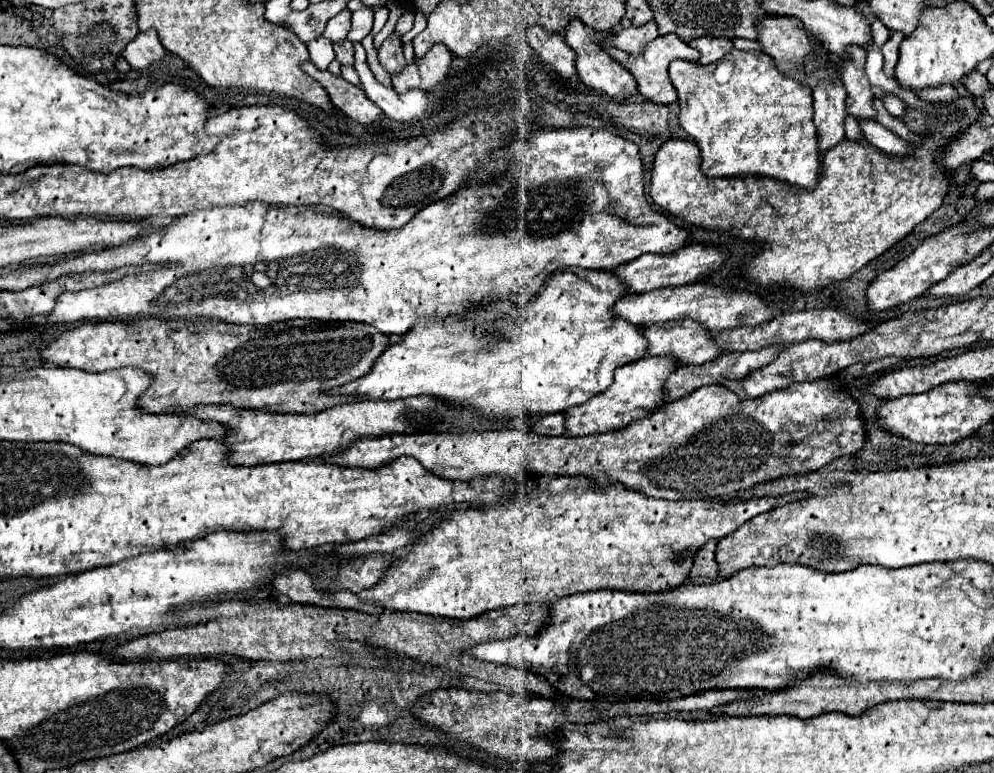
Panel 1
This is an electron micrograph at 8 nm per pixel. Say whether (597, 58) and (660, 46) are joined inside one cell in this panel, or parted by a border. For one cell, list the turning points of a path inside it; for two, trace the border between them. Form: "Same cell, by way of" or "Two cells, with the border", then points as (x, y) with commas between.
Two cells, with the border (595, 33), (595, 40), (601, 46), (601, 49), (604, 49), (613, 59), (616, 59), (635, 78), (638, 94)

